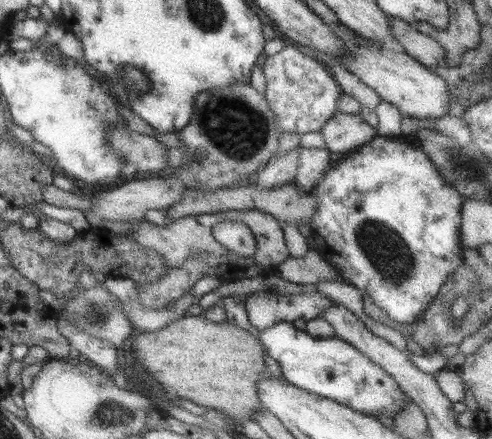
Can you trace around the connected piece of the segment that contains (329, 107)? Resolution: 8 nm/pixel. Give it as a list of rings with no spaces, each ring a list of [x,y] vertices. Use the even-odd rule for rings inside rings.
[[[284,46],[280,51],[267,56],[261,72],[265,77],[265,100],[275,114],[279,135],[318,132],[337,110],[337,96],[342,90],[326,65],[299,52],[297,47]]]

